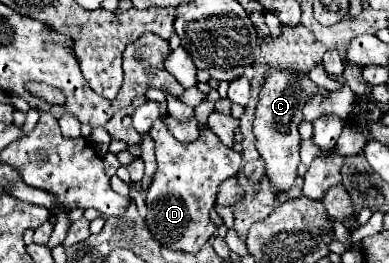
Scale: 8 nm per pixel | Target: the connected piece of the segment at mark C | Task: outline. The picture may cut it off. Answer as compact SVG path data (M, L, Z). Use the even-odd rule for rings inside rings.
M272 69L266 77L266 85L260 91L260 101L256 107L254 119L254 135L256 135L256 149L266 163L266 175L274 185L276 193L284 193L296 183L296 167L300 163L298 157L298 123L302 121L302 107L306 99L318 93L318 85L314 85L304 73L296 71L276 71Z

